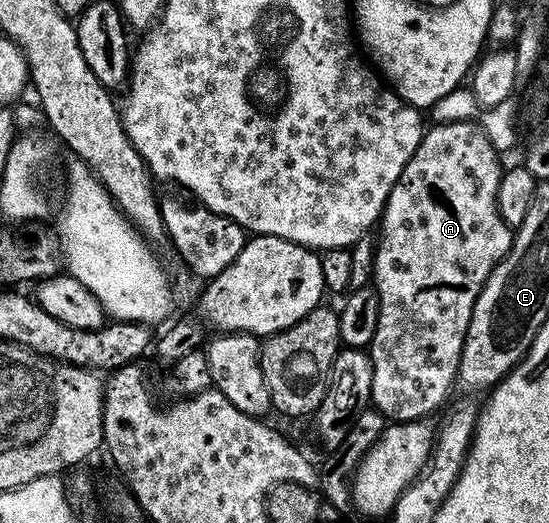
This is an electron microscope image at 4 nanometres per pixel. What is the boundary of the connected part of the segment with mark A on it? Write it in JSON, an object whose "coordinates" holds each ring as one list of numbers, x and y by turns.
{"coordinates":[[460,120,455,123,443,123,432,125,422,135,421,142,415,154,407,162,403,174,395,182,391,194,385,203,385,210,381,214,379,229,381,237,376,237,376,252,373,258,373,273,371,284,377,294,377,325,373,341,369,343,368,353,371,358,371,404,382,416,393,422,406,420,419,420,432,417,433,411,444,402,455,388,457,379,457,367,463,350,463,342,467,334,467,326,471,322,471,314,483,286,489,275,495,270,495,266,507,255,513,245,514,229,499,214,497,195,499,194,499,182,503,171,502,157,499,155,490,141,489,135,478,123,474,121]]}

